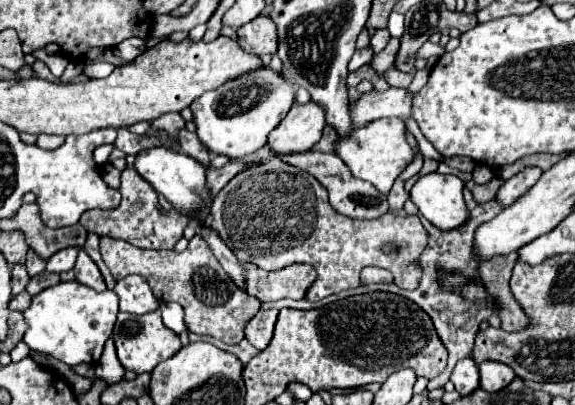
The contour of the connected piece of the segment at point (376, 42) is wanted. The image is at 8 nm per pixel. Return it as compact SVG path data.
M379 29L379 31L375 31L375 35L371 37L371 47L373 47L373 51L379 53L379 51L387 45L389 39L391 39L391 35L389 35L387 29Z

